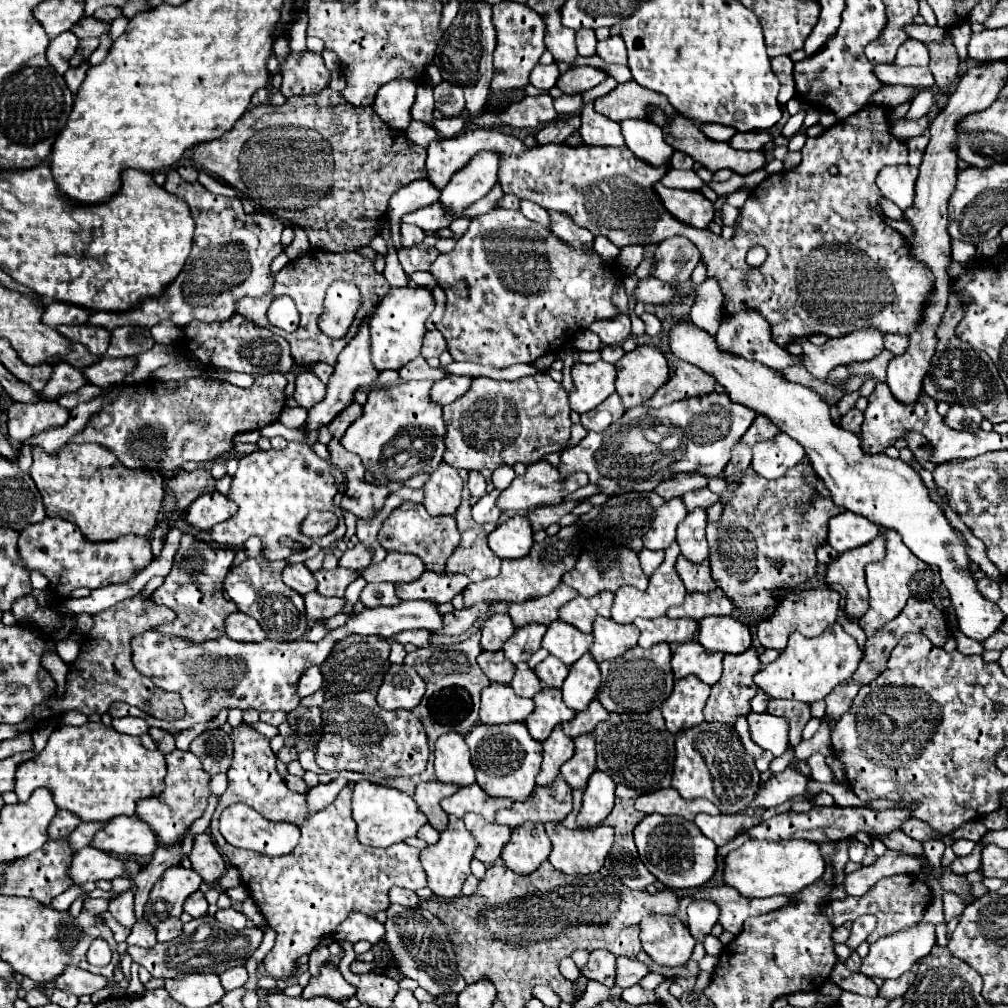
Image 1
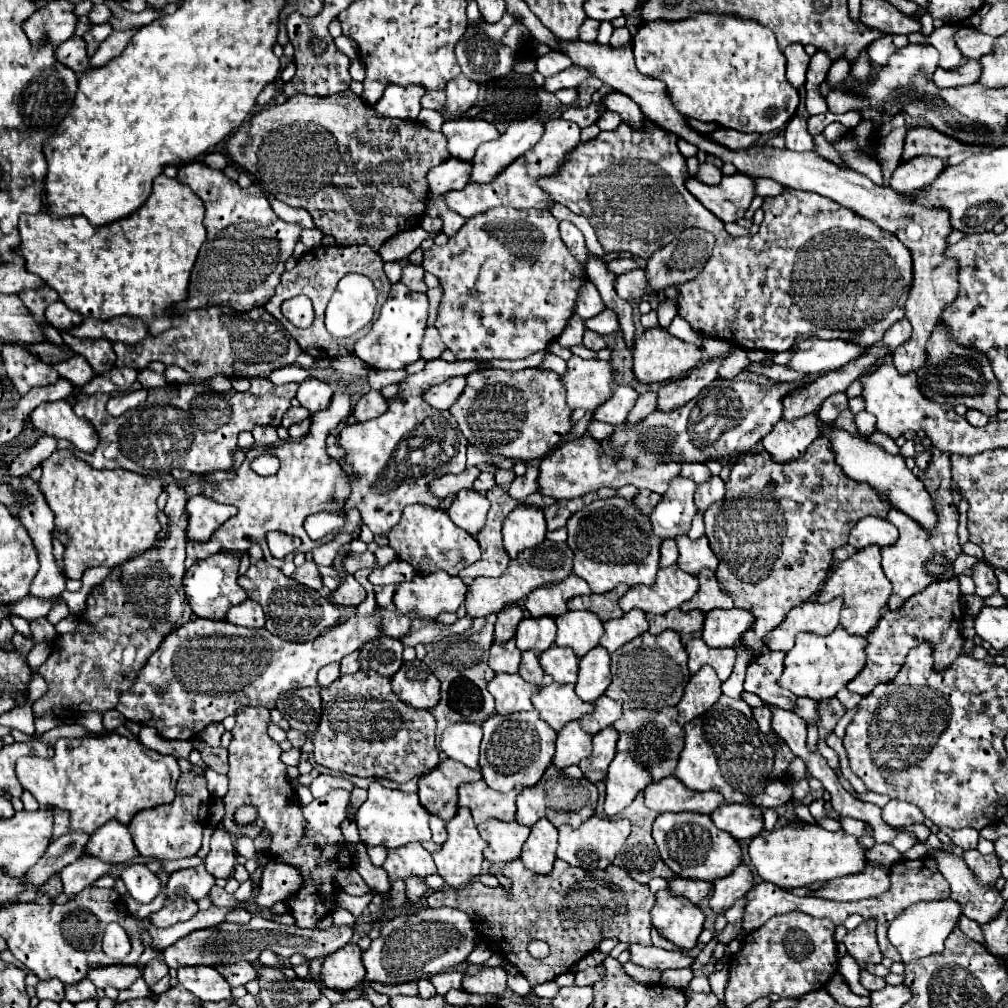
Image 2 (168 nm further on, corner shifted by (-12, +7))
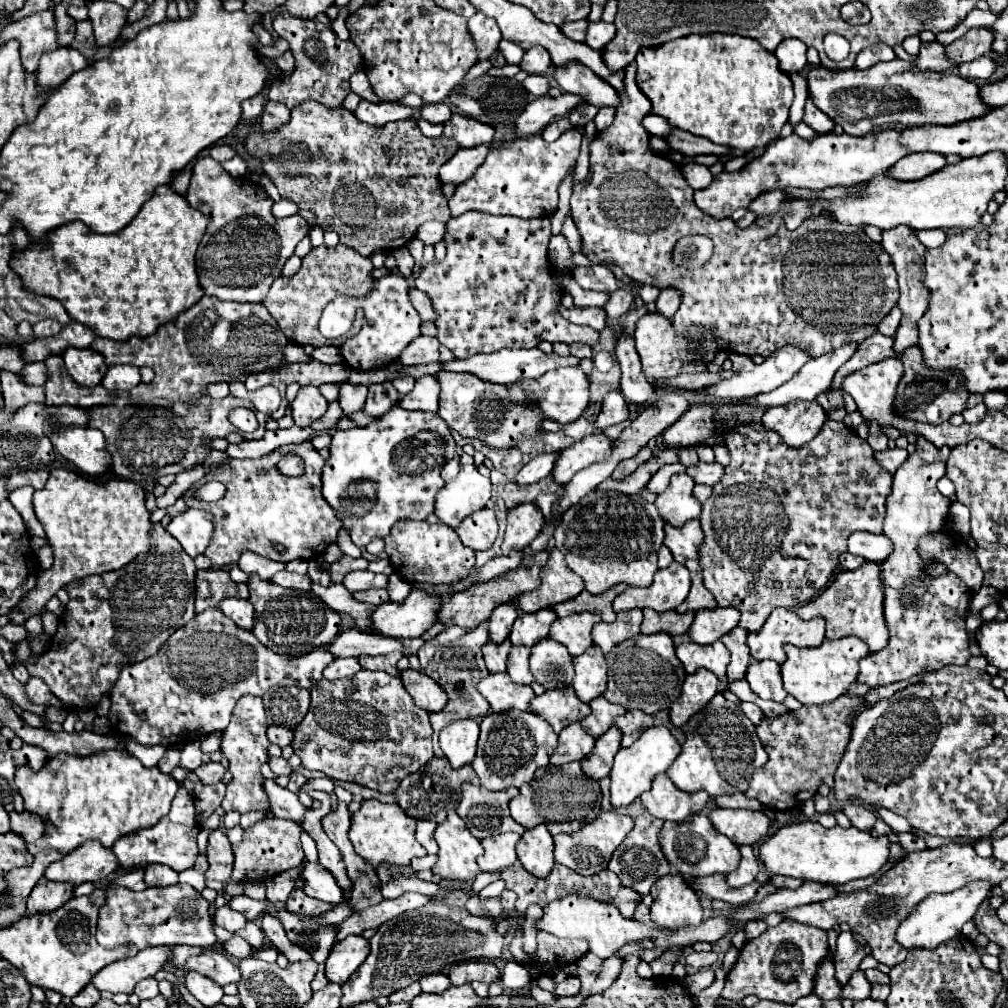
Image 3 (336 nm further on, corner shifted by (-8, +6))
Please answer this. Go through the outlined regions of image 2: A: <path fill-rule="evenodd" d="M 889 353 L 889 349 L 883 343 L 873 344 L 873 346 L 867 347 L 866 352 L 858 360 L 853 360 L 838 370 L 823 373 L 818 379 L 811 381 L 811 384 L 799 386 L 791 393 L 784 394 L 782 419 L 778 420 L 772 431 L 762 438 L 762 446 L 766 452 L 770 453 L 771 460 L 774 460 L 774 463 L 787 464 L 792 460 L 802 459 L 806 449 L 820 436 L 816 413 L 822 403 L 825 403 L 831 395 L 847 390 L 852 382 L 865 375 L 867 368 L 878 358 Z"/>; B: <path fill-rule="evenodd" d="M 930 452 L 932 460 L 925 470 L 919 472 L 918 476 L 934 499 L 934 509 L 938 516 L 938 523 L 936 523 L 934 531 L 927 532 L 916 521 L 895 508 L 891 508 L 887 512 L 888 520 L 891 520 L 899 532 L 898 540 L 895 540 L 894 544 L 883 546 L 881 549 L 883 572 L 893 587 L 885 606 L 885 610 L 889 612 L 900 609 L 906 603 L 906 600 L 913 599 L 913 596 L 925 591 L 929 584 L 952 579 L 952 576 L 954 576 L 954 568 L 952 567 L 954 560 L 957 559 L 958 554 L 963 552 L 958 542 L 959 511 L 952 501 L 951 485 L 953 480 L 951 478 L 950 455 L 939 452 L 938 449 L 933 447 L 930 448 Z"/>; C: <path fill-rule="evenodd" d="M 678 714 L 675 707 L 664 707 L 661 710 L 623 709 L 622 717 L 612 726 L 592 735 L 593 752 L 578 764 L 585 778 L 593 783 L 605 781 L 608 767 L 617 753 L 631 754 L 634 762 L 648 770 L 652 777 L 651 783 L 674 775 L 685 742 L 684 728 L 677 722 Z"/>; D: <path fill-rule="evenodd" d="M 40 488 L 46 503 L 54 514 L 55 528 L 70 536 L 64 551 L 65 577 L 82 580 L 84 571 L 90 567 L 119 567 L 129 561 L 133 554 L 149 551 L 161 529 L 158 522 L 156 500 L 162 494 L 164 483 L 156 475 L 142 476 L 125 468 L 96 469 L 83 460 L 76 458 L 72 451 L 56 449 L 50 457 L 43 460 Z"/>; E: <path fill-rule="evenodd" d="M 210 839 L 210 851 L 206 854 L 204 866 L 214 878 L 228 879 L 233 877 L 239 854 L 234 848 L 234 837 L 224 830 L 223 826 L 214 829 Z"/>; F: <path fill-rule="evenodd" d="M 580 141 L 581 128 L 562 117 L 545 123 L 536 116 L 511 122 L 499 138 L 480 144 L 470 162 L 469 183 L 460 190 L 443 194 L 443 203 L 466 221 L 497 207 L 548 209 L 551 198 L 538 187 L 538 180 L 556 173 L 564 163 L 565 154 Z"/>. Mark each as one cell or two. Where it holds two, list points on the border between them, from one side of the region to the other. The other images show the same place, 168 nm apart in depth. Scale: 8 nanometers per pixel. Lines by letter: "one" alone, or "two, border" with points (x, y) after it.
A: two, border (815, 414), (812, 412), (792, 420), (782, 419)
B: one
C: two, border (612, 725), (617, 733), (615, 741), (617, 752)
D: one
E: one
F: two, border (544, 123), (542, 125), (542, 133), (537, 141), (492, 182), (469, 183)

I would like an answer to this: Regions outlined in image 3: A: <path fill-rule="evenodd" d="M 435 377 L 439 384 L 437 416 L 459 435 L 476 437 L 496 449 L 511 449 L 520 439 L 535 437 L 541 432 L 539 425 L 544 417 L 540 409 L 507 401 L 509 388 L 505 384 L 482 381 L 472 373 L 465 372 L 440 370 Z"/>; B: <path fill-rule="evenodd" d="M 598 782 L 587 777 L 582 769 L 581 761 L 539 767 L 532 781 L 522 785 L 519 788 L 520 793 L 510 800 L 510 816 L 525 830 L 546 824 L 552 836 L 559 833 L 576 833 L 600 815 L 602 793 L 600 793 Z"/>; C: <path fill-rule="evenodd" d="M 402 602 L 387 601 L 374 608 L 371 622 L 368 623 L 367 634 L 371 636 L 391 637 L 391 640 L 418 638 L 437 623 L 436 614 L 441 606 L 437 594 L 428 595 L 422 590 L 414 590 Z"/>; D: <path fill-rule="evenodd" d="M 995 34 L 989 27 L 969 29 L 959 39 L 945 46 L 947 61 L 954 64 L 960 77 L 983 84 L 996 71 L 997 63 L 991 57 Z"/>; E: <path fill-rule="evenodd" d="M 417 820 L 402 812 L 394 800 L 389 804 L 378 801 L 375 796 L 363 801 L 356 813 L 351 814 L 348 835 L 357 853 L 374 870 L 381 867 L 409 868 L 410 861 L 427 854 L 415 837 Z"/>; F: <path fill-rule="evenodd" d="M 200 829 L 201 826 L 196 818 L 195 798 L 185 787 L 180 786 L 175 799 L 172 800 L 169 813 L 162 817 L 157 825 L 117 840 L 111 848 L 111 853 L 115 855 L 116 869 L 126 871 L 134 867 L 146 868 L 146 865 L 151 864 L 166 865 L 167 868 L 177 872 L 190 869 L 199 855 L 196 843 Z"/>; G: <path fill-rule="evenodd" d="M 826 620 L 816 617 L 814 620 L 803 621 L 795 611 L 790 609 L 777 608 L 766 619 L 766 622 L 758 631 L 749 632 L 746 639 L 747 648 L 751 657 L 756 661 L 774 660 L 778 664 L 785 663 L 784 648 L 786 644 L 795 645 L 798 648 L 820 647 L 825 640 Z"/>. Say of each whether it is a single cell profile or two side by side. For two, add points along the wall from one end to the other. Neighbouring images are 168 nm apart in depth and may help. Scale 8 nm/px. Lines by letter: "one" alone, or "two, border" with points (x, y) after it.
A: one
B: one
C: one
D: two, border (990, 54), (987, 53), (974, 60), (962, 63), (957, 68)
E: one
F: one
G: one

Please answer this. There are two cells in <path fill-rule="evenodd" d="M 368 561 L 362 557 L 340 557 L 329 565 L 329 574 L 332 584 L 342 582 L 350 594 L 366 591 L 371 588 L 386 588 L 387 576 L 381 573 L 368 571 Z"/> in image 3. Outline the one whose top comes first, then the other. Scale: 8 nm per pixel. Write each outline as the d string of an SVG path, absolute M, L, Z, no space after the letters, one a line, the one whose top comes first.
M343 554L335 563L329 565L329 574L332 584L342 582L345 575L351 571L367 570L368 564L368 561L362 557L353 559L353 557L348 557Z
M368 570L351 571L345 575L342 585L350 594L366 591L371 588L386 588L387 576L381 573L371 573Z

